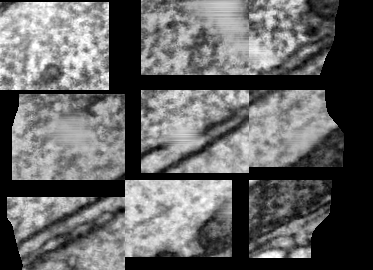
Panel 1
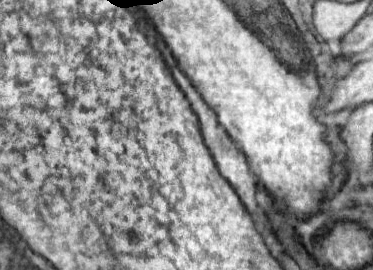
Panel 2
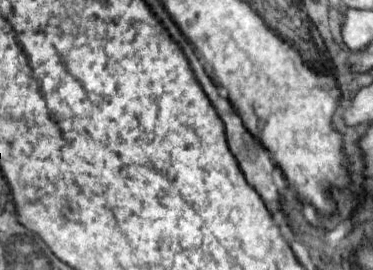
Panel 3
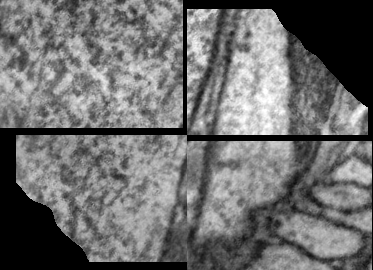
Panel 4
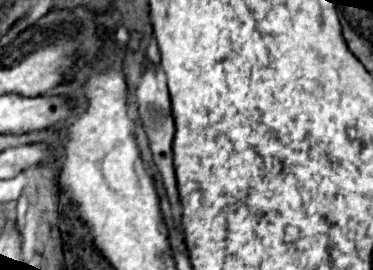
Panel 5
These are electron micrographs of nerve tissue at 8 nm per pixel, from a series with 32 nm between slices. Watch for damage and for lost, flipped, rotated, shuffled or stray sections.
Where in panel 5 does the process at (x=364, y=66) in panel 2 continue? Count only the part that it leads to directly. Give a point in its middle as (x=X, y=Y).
(x=12, y=113)

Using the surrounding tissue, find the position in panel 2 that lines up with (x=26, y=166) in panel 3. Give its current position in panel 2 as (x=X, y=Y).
(x=0, y=159)

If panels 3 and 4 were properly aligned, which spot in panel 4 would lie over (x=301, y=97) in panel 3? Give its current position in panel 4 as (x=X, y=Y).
(x=263, y=174)

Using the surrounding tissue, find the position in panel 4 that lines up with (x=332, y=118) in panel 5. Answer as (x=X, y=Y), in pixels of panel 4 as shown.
(x=30, y=76)

